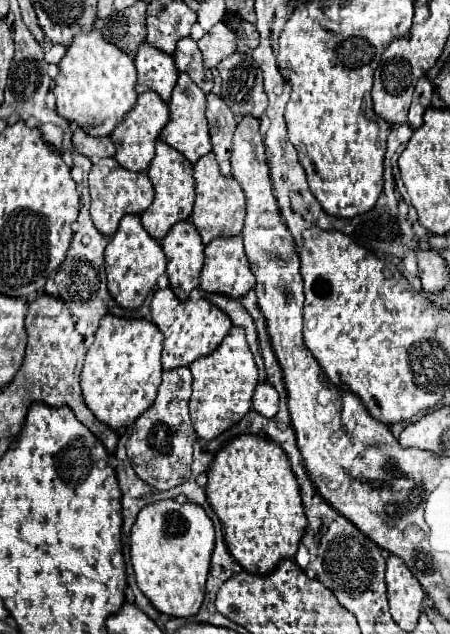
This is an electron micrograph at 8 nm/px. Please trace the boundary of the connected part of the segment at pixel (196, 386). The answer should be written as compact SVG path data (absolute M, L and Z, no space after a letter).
M232 327L220 347L214 353L196 359L196 363L190 365L190 371L190 419L194 431L200 439L216 439L224 431L232 429L252 409L252 393L258 383L258 369L244 339L244 331L240 327Z

